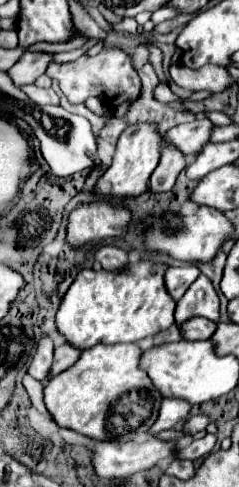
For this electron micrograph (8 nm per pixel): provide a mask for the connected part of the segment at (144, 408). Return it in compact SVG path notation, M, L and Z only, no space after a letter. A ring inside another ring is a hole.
M137 343L99 345L83 351L75 365L45 385L45 405L55 423L91 439L145 441L163 397L149 375L139 369L141 353Z

